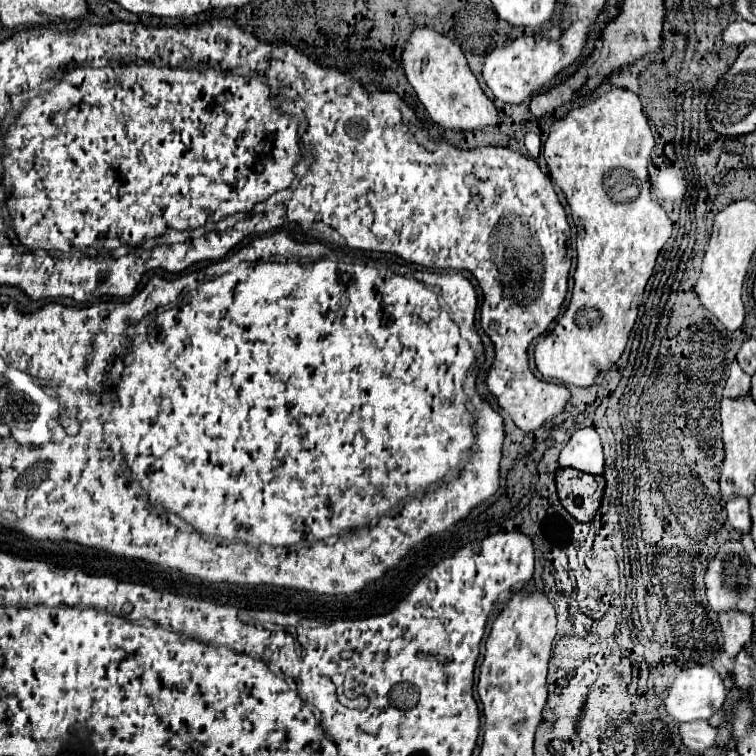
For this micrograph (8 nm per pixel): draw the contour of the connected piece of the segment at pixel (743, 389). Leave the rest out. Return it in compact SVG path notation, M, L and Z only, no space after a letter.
M733 361L731 363L731 369L729 369L727 385L723 389L723 395L735 399L735 397L743 397L749 389L751 389L751 377L739 367L737 361Z

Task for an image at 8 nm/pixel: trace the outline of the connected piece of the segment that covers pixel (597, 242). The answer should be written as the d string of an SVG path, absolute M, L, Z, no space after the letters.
M613 87L595 101L553 121L543 157L557 187L565 193L578 230L577 269L567 311L533 351L545 379L591 387L595 375L623 355L637 307L655 259L671 237L671 219L651 199L647 161L655 147L639 97Z

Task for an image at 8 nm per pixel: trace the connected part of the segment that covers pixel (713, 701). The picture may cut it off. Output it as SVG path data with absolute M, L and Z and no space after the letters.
M695 665L681 669L681 673L675 677L671 687L667 689L665 697L665 711L675 719L675 721L697 721L697 719L709 719L713 713L717 713L723 707L725 701L725 687L721 675L709 667L709 665Z

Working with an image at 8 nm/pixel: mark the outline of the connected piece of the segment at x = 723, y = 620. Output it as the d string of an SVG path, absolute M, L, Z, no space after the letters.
M723 611L719 613L719 625L725 639L725 653L735 657L751 639L753 639L753 623L751 615L745 611Z

